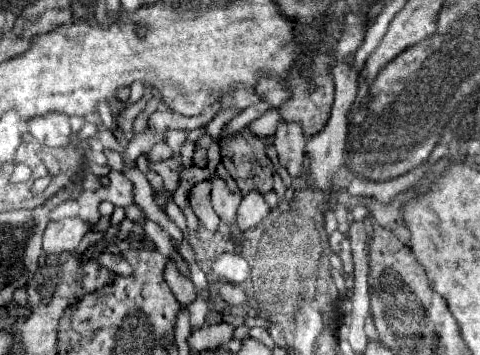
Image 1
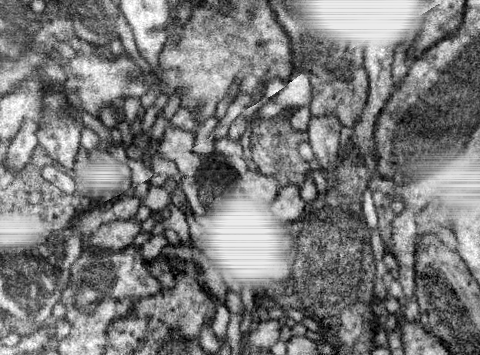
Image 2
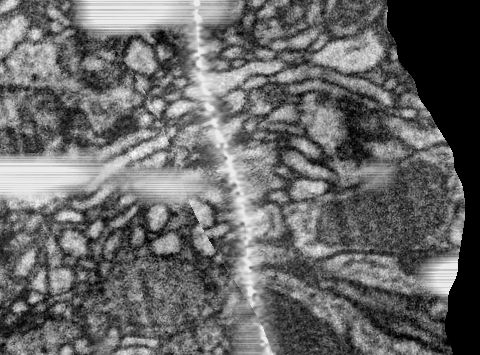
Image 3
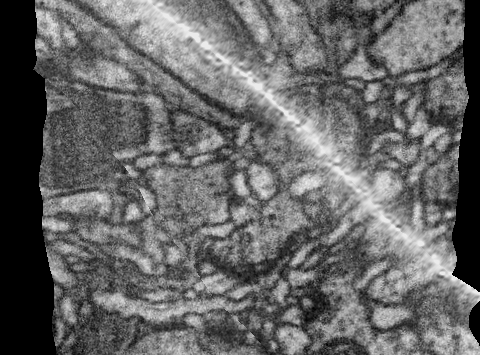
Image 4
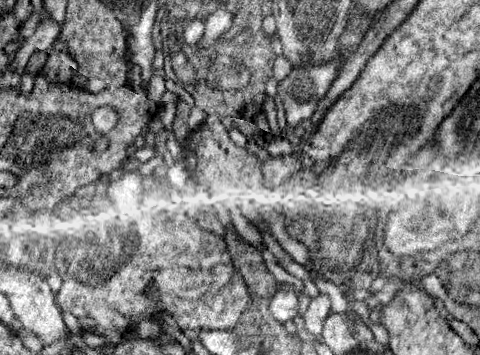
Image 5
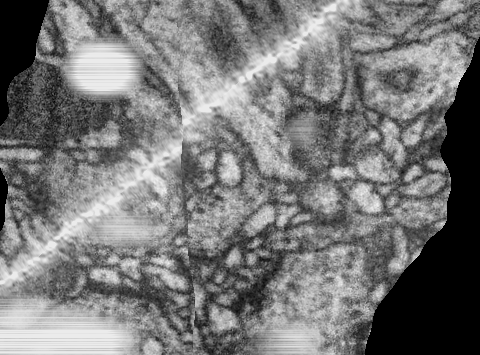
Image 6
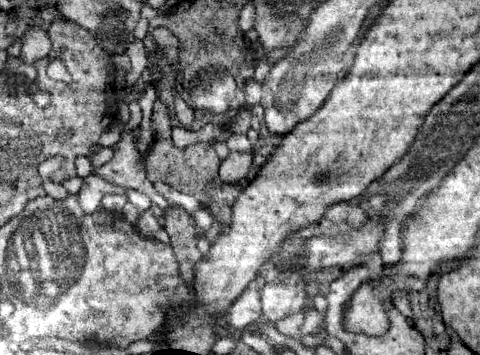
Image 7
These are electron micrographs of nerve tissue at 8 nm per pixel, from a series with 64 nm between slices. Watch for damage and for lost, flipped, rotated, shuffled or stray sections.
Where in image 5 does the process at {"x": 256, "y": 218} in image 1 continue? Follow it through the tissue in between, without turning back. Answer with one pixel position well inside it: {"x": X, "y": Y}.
{"x": 275, "y": 170}

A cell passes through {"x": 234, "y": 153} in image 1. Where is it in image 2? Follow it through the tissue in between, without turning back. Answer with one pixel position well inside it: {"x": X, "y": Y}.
{"x": 275, "y": 146}

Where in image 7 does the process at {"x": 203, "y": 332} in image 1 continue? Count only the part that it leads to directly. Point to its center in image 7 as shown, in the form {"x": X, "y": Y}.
{"x": 247, "y": 309}

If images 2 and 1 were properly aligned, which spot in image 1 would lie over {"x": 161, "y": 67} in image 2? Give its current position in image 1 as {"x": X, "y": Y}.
{"x": 152, "y": 53}

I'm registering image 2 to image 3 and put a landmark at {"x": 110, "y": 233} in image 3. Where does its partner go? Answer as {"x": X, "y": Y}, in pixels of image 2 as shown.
{"x": 266, "y": 293}

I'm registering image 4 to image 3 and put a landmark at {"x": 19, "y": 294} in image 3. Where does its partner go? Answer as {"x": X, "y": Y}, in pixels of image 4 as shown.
{"x": 454, "y": 150}

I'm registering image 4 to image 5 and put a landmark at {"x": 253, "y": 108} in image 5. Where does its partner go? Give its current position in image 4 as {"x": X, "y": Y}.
{"x": 207, "y": 181}

